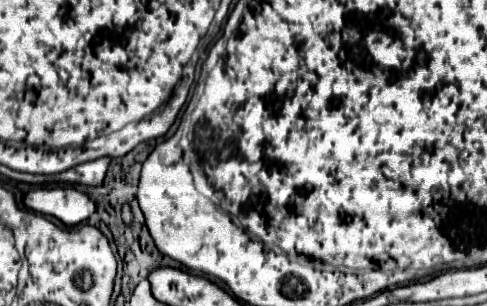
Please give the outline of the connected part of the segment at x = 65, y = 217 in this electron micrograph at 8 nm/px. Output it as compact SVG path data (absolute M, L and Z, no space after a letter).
M72 188L30 190L24 196L24 204L34 212L58 218L66 226L76 226L88 220L96 210L94 202L84 192L78 192Z

